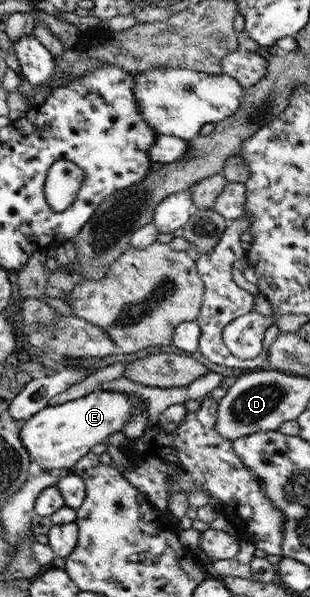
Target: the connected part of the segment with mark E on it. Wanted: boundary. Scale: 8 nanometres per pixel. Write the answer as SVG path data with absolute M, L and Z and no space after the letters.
M95 391L74 401L47 406L21 422L19 439L30 462L38 463L42 471L74 471L74 464L84 457L94 444L104 443L112 432L120 431L134 408L145 409L138 397L117 391Z

